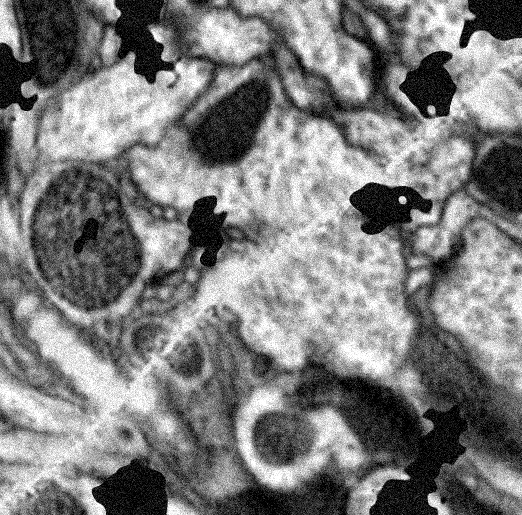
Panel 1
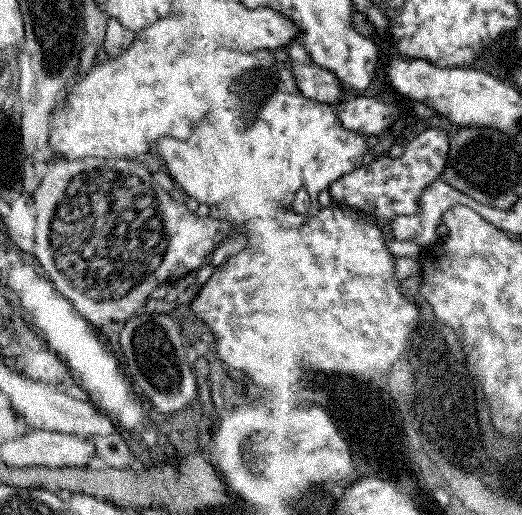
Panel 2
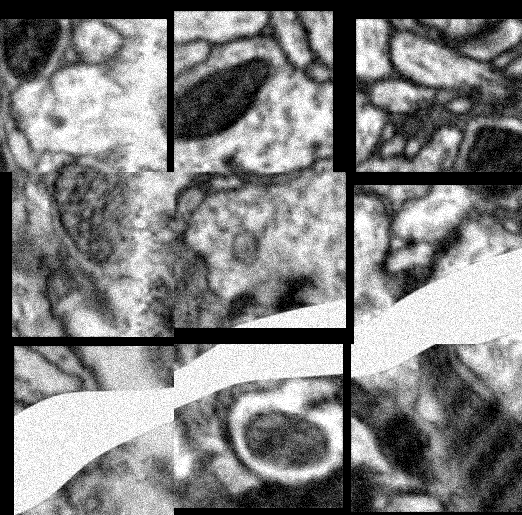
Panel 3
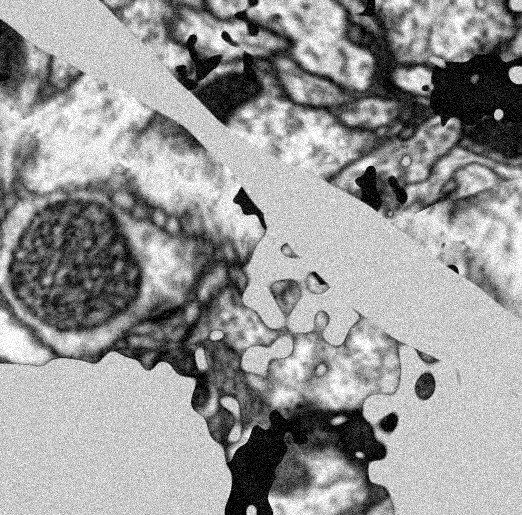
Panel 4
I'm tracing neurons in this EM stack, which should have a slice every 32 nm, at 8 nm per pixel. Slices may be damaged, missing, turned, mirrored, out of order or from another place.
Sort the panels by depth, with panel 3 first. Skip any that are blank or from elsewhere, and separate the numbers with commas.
3, 1, 2, 4

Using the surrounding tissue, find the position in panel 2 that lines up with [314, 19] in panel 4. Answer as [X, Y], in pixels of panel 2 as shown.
[324, 8]

